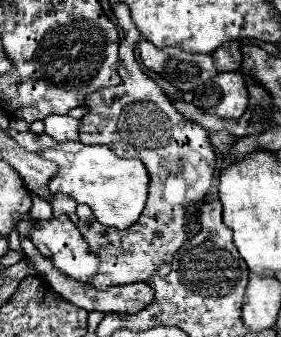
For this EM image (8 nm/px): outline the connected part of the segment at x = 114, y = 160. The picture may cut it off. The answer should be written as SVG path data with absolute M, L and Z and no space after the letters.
M62 142L38 154L58 164L58 172L48 182L50 192L62 192L78 204L88 204L100 224L124 230L142 214L150 182L142 160L124 160L108 146L86 146L82 142Z

